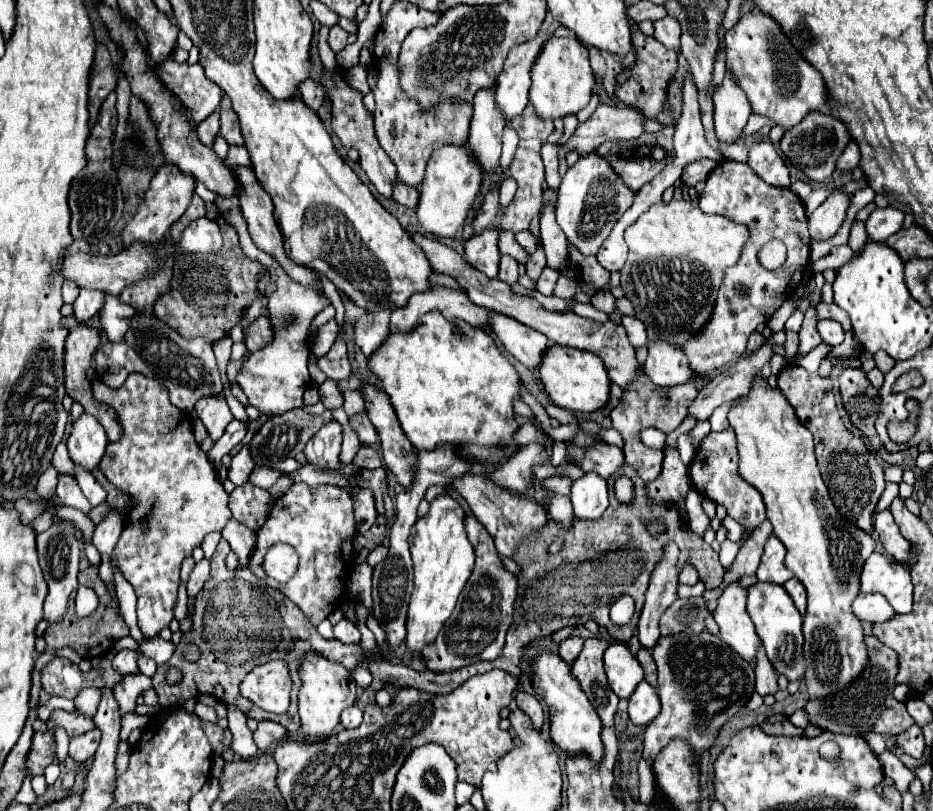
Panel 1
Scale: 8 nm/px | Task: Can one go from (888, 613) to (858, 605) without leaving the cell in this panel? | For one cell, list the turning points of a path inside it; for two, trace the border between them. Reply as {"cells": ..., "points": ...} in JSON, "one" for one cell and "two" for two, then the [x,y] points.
{"cells":"one","points":[[873,612]]}

